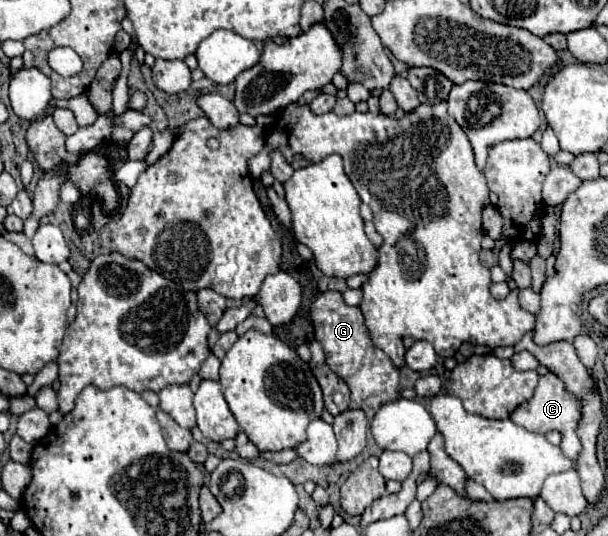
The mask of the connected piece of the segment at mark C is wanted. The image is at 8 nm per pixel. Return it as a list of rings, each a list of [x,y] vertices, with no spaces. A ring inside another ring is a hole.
[[[545,374],[539,378],[539,384],[535,388],[535,394],[525,404],[517,406],[511,412],[511,420],[532,432],[549,432],[557,430],[561,434],[561,446],[567,446],[565,454],[571,454],[571,460],[575,460],[581,452],[581,442],[577,436],[577,424],[581,420],[581,398],[565,390],[565,384],[555,374]],[[571,444],[571,450],[569,450]]]

